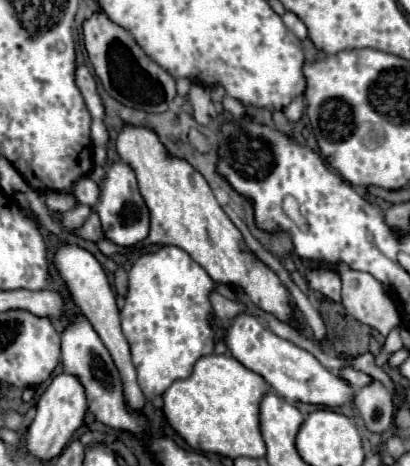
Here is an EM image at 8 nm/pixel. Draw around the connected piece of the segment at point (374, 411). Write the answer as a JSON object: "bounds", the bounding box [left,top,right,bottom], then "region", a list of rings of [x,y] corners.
{"bounds":[354,380,394,434],"region":[[[374,380],[370,386],[364,386],[362,390],[358,390],[354,404],[358,408],[360,418],[364,420],[364,426],[370,432],[382,434],[392,426],[392,420],[394,420],[392,396],[378,380]]]}

